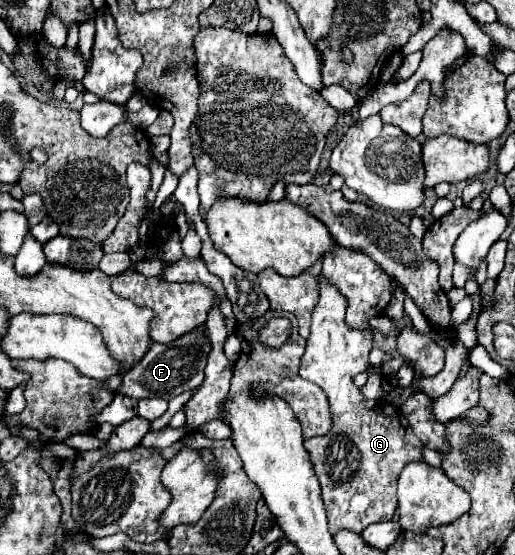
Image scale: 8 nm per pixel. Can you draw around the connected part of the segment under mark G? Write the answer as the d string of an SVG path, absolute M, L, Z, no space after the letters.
M319 278L321 282L321 298L319 304L313 310L313 320L311 320L311 334L307 338L307 348L301 358L301 368L299 376L321 386L325 396L329 398L329 412L333 416L333 428L325 436L315 436L305 440L305 450L311 456L315 474L321 484L321 496L325 502L327 518L329 518L329 532L337 534L339 530L351 530L351 532L361 532L373 522L387 522L395 518L397 510L397 476L403 470L407 462L421 460L421 448L423 444L417 440L413 430L409 428L409 422L405 420L403 412L385 402L385 400L365 400L359 390L353 386L353 376L359 372L365 372L369 366L369 350L373 342L373 332L361 332L361 330L349 330L345 326L345 308L347 300L339 294L339 290Z

